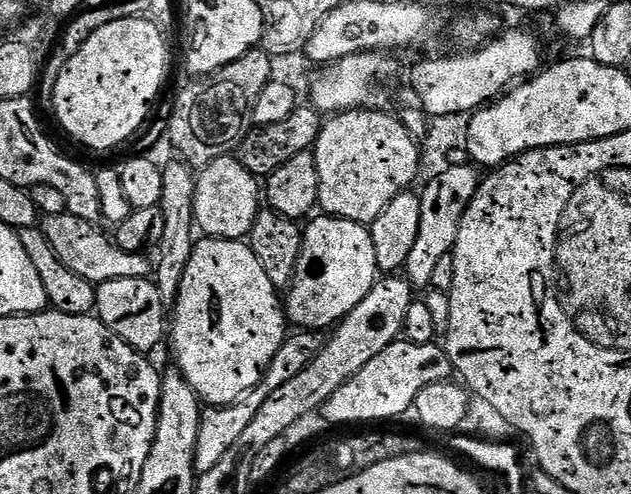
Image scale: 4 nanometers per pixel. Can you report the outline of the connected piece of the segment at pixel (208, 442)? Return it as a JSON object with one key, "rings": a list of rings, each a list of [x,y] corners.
{"rings":[[[294,335],[287,336],[261,383],[255,389],[251,389],[244,399],[225,407],[203,408],[199,423],[199,435],[196,439],[196,451],[194,452],[195,474],[201,475],[212,471],[217,463],[225,458],[225,452],[240,439],[240,435],[244,435],[244,427],[248,427],[248,423],[252,423],[252,419],[256,419],[256,411],[260,411],[260,407],[264,407],[264,399],[271,397],[280,386],[288,383],[290,379],[301,372],[305,366],[310,364],[311,358],[310,353],[302,353],[300,338],[294,337]]]}

